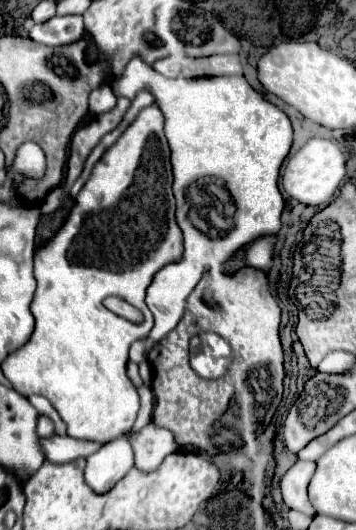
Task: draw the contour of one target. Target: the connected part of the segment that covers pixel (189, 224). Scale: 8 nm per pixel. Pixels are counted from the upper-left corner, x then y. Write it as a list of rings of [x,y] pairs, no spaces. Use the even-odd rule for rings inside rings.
[[[133,58],[123,76],[115,80],[115,96],[127,96],[129,100],[141,88],[149,88],[155,94],[157,104],[165,114],[165,136],[171,148],[173,166],[173,192],[177,200],[177,224],[183,230],[185,254],[179,262],[161,268],[151,286],[147,288],[147,306],[155,316],[155,326],[145,340],[131,344],[129,358],[139,364],[147,360],[149,350],[165,338],[181,320],[185,312],[185,300],[197,286],[201,276],[211,272],[213,276],[223,276],[224,263],[239,250],[259,240],[263,236],[275,236],[281,228],[283,196],[279,192],[279,166],[289,154],[293,130],[289,118],[271,102],[267,102],[259,92],[255,92],[243,76],[219,76],[219,78],[193,78],[193,80],[171,80],[155,72],[141,58]]]

